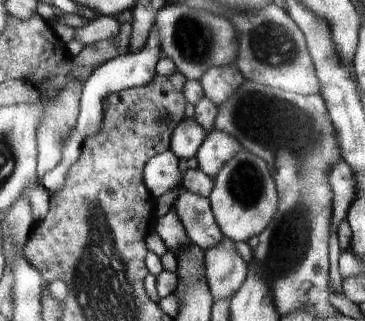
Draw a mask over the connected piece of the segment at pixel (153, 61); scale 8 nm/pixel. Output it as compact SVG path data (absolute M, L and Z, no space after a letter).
M154 25L151 33L146 39L144 50L141 53L128 54L123 57L108 61L94 72L88 82L82 87L82 96L80 96L80 116L78 116L78 126L76 132L67 142L65 151L62 152L62 164L54 168L42 177L41 184L51 193L64 188L66 179L69 175L70 167L75 165L82 158L82 149L85 142L93 136L96 136L103 127L103 116L108 107L108 98L111 94L122 92L127 88L141 87L150 82L151 78L157 73L161 54L161 38L158 36L159 28Z

